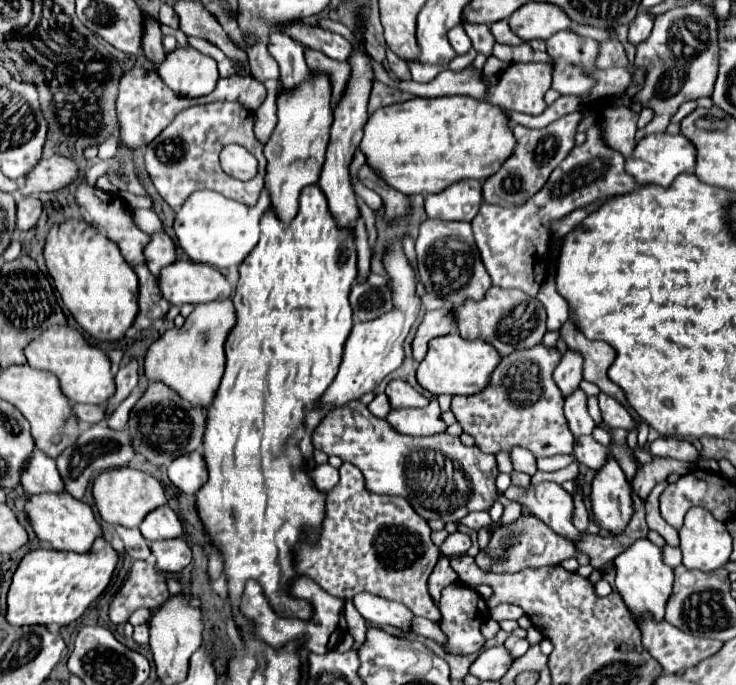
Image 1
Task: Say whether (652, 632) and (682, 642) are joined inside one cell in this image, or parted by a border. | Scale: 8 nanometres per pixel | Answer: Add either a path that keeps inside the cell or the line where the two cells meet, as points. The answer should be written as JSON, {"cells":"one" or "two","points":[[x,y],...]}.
{"cells":"one","points":[[669,632]]}

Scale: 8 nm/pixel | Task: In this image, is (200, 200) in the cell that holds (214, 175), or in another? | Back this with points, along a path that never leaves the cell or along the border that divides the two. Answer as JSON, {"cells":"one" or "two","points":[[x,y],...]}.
{"cells":"two","points":[[176,212],[198,190],[217,191],[218,194],[224,195],[227,199],[233,199],[233,201],[252,207],[257,204],[264,188]]}

